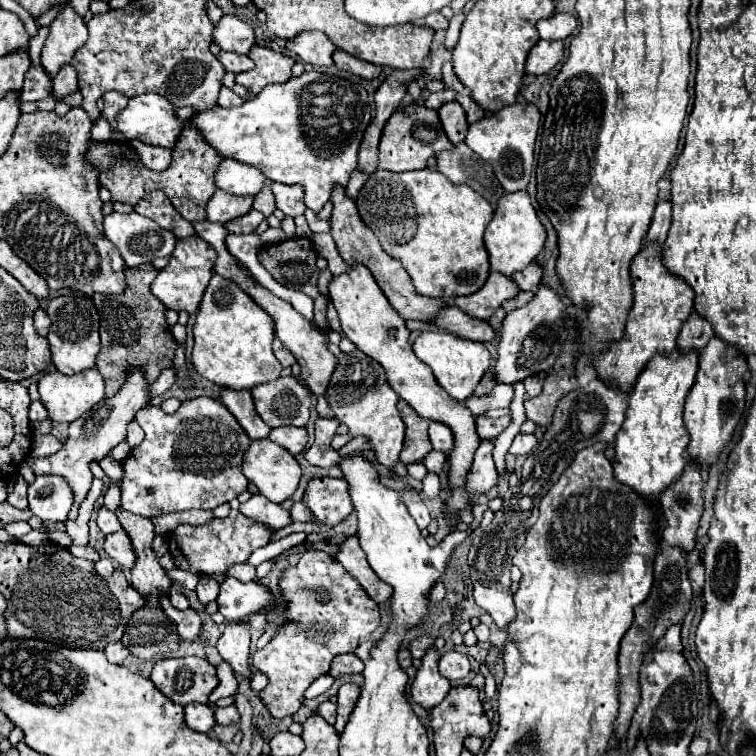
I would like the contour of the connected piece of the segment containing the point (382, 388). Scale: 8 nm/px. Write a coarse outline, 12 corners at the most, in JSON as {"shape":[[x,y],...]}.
{"shape":[[358,349],[330,377],[326,401],[352,439],[394,467],[404,423],[382,365]]}

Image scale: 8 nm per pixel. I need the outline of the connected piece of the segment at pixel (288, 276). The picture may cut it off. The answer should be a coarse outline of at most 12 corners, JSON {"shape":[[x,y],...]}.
{"shape":[[308,237],[266,245],[258,261],[288,289],[314,299],[328,331],[328,299],[318,293],[316,251]]}

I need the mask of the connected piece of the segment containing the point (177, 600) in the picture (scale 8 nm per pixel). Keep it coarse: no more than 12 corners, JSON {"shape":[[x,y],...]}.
{"shape":[[172,585],[168,597],[176,609],[188,609],[180,587]]}

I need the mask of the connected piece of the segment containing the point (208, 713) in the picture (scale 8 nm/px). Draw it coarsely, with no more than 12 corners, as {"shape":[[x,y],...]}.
{"shape":[[204,703],[184,707],[184,721],[194,731],[208,733],[214,713]]}

